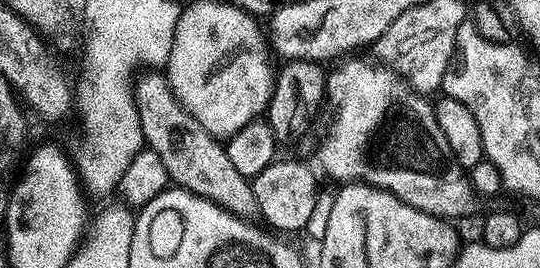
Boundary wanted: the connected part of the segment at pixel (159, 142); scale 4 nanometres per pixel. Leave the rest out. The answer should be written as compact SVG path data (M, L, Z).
M160 73L141 74L135 82L134 94L147 150L158 153L162 165L166 165L169 180L184 191L218 204L239 219L255 220L260 215L260 206L254 197L251 182L242 173L238 173L238 169L234 169L227 146L206 132L184 110L172 95L165 76Z

